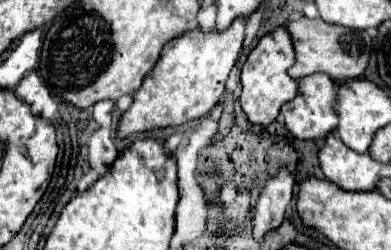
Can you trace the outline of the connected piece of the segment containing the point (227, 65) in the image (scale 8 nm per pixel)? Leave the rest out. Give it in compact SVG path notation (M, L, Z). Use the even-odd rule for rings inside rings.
M237 18L225 32L199 32L191 30L171 40L153 70L143 78L141 88L133 96L131 108L121 116L117 136L127 138L135 132L155 128L181 126L189 120L203 118L217 104L225 90L227 76L235 66L245 36L245 20Z

